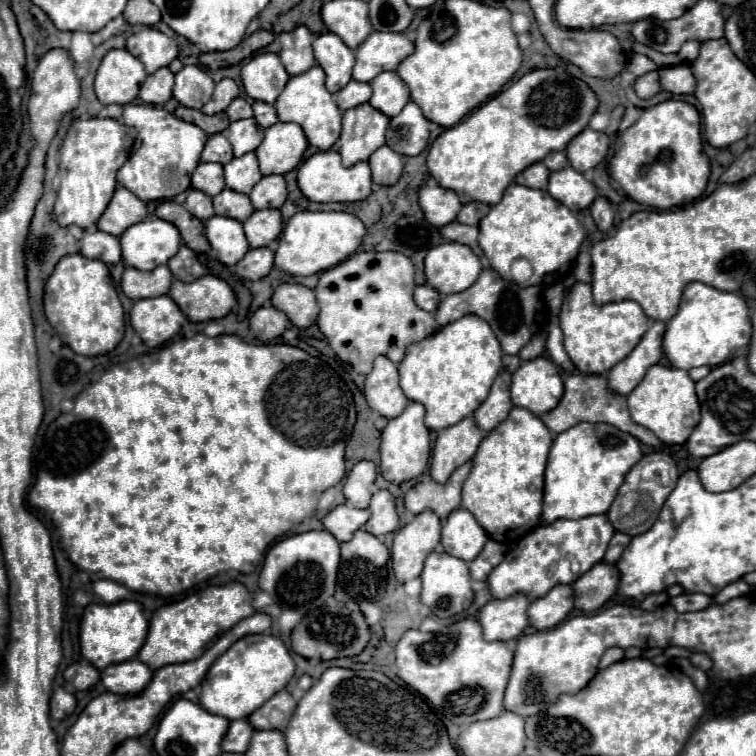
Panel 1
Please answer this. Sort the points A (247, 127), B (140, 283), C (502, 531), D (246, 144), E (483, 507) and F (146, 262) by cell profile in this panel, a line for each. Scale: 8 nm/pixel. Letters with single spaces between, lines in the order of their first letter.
A D
B
C E
F

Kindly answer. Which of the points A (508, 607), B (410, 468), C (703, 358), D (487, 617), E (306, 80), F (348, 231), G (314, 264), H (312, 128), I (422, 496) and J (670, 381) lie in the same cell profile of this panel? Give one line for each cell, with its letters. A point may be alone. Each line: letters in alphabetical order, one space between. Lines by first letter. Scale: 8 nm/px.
A D
B
C
E H
F G
I
J

